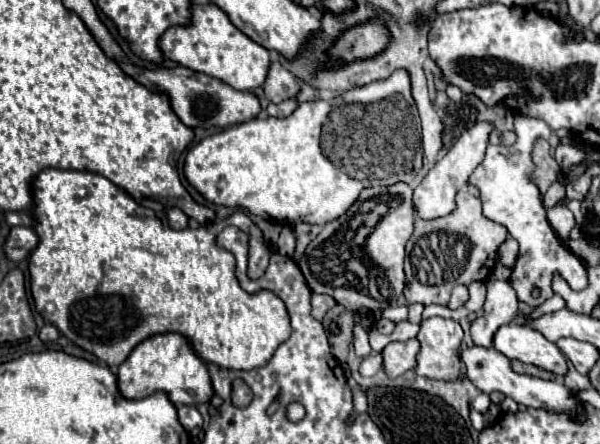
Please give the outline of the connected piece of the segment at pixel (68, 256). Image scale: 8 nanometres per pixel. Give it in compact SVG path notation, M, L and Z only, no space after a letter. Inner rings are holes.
M61 168L41 170L31 182L31 192L31 214L35 220L33 230L39 238L37 246L29 254L35 310L47 322L57 326L63 336L95 354L107 366L119 366L145 338L163 332L177 332L191 342L201 360L229 370L253 370L265 366L277 346L289 338L291 326L283 302L267 290L255 296L241 290L233 274L233 254L215 246L215 236L229 224L247 232L249 244L255 248L267 246L261 230L247 214L235 212L219 224L211 222L209 226L199 226L195 230L163 230L163 224L153 210L139 206L107 178L93 172Z

